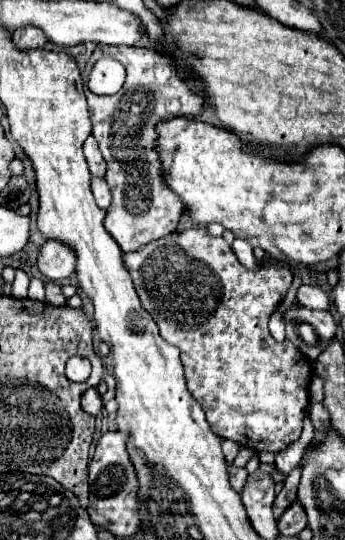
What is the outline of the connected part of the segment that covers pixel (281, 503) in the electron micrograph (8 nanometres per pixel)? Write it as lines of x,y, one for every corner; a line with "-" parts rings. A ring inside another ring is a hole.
293,468
285,480
283,490
277,494
275,504
273,504
273,514
275,518
279,518
285,508
289,508
289,504
293,504
293,500
297,500
297,486
299,486
299,478
301,478
301,468

